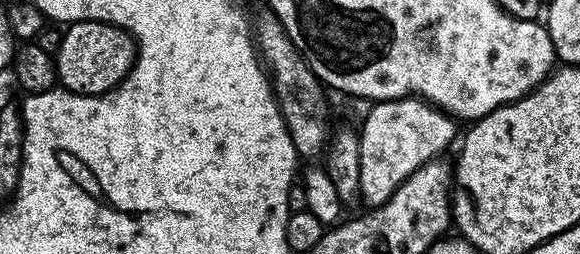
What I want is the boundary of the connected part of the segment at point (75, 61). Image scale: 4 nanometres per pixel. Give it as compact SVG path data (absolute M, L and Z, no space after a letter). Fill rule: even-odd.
M74 22L62 33L55 55L57 80L64 89L77 94L105 94L129 75L136 56L136 42L118 26L109 22Z

